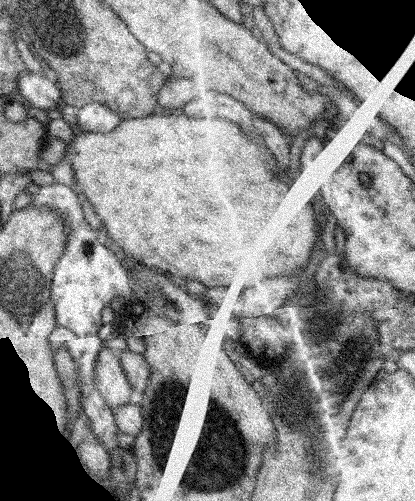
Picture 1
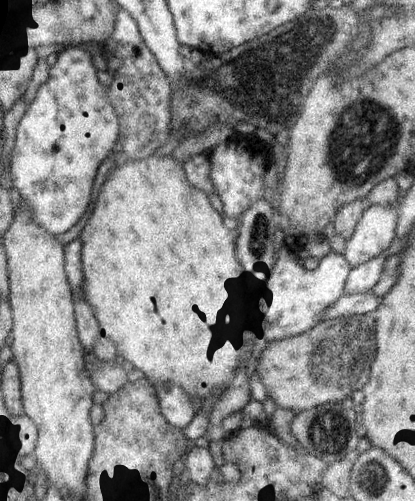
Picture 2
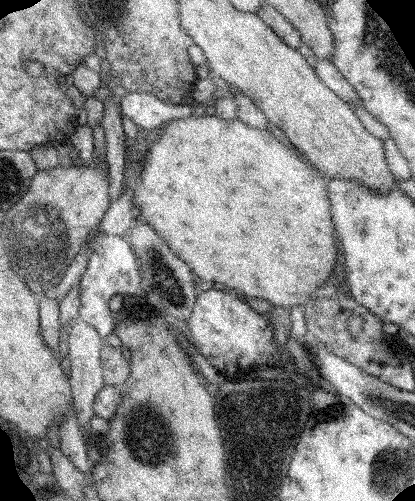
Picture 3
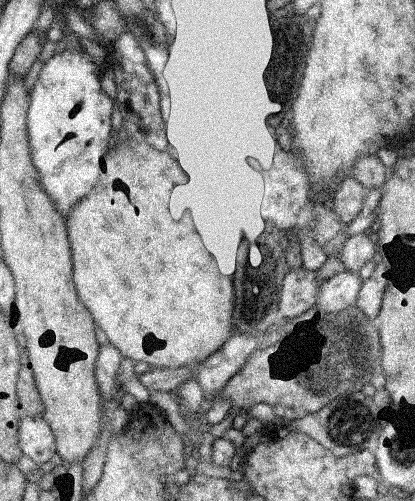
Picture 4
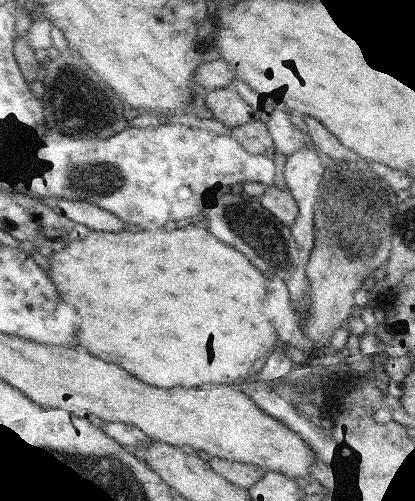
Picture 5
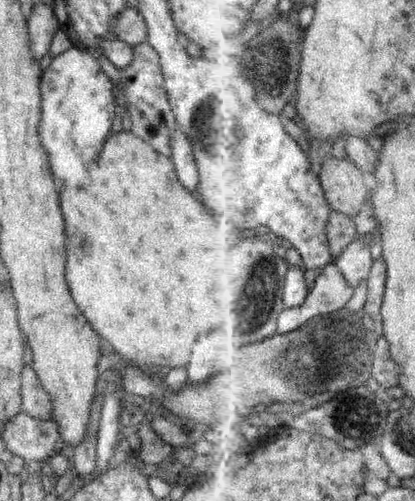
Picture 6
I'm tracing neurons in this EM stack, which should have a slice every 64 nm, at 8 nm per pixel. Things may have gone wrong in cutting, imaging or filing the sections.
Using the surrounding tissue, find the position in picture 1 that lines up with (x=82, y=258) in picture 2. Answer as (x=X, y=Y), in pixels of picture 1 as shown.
(x=267, y=145)

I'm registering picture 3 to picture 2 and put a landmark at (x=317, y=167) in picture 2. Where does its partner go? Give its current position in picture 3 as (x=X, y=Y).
(x=170, y=383)

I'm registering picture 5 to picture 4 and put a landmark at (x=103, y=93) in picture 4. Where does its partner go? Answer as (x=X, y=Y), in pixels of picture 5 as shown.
(x=7, y=252)

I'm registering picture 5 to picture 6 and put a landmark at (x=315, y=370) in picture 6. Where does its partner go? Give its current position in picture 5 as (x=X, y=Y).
(x=359, y=234)

